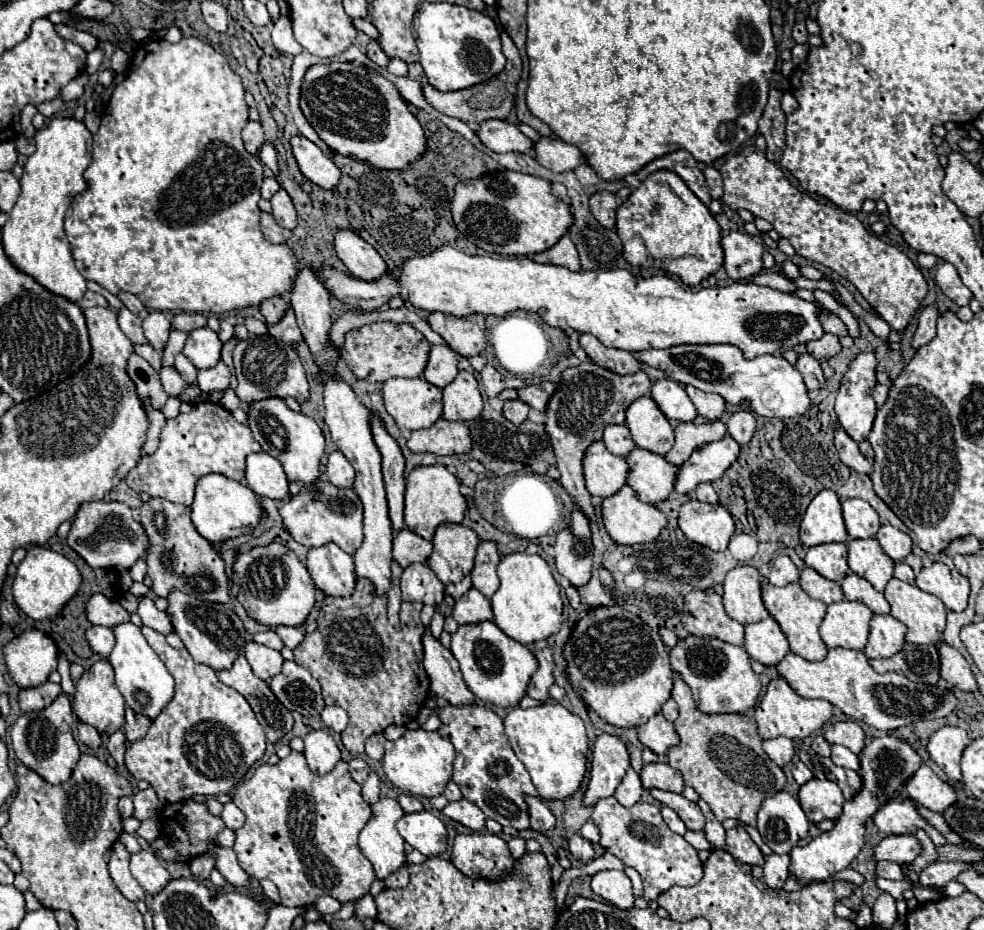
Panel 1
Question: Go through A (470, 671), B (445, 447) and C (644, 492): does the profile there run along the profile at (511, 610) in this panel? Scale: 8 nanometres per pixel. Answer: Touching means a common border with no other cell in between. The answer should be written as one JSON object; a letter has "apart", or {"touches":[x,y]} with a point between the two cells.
{"A":{"touches":[508,635]},"B":"apart","C":"apart"}

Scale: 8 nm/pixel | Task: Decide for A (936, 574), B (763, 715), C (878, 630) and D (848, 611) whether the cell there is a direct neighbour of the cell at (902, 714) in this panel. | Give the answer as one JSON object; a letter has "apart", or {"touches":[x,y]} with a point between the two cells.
{"A":"apart","B":{"touches":[802,695]},"C":{"touches":[866,656]},"D":{"touches":[846,647]}}

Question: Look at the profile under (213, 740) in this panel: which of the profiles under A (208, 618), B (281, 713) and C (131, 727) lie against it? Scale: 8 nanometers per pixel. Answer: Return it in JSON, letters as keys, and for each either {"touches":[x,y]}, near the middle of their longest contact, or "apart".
{"A":{"touches":[197,661]},"B":{"touches":[246,701]},"C":{"touches":[144,736]}}

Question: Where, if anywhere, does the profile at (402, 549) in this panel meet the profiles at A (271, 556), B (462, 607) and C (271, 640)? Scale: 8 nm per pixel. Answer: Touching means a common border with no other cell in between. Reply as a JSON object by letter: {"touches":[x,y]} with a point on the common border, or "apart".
{"A":"apart","B":"apart","C":"apart"}

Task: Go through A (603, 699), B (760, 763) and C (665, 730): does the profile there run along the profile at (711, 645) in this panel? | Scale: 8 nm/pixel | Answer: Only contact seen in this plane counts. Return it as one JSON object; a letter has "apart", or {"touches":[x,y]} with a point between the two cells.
{"A":{"touches":[669,662]},"B":{"touches":[698,708]},"C":"apart"}

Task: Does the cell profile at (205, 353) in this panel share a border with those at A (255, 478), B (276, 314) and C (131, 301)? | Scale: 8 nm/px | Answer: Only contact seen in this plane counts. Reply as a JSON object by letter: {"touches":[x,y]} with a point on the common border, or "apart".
{"A":"apart","B":"apart","C":"apart"}

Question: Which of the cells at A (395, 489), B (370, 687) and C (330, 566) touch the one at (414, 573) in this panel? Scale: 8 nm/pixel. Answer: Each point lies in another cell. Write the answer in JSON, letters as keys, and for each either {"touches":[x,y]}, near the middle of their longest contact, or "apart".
{"A":"apart","B":{"touches":[412,602]},"C":"apart"}

